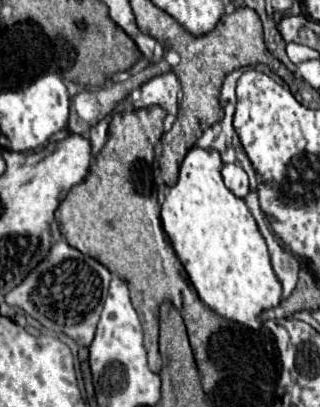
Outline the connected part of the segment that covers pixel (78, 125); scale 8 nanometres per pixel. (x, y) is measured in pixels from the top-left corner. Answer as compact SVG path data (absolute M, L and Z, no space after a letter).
M71 107L71 117L69 117L69 131L71 133L79 133L79 135L87 135L89 133L89 127L77 117L75 113L75 107Z

